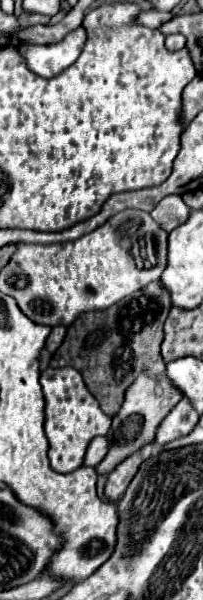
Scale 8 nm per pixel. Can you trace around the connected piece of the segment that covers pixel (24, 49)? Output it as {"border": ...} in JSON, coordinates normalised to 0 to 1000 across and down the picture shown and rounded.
{"border":[[[394,42],[355,55],[315,62],[315,68],[266,72],[266,75],[89,75],[89,88],[128,98],[128,108],[207,125],[207,128],[256,128],[266,122],[345,112],[384,92],[404,88],[424,75],[433,55]]]}

